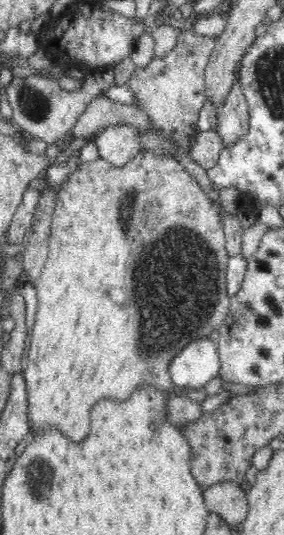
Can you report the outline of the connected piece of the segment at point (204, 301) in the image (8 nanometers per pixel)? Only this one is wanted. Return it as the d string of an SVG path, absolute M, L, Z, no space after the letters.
M147 151L136 154L121 168L101 158L91 163L81 163L80 168L68 177L57 194L55 212L51 218L47 262L34 284L38 307L31 332L28 365L23 372L28 389L27 416L34 425L29 435L34 437L36 433L43 432L43 429L51 428L49 424L51 420L55 420L55 424L59 424L55 428L63 428L67 436L87 436L91 404L95 404L99 396L117 396L127 400L127 397L143 383L155 384L156 388L163 389L164 392L175 391L170 380L169 362L189 341L197 337L207 337L213 330L221 330L227 319L230 309L230 296L226 287L228 258L223 223L218 209L213 206L193 174L178 160L163 155L162 152Z

